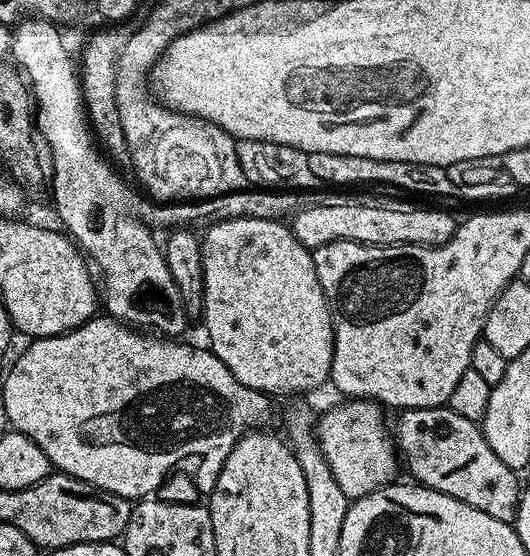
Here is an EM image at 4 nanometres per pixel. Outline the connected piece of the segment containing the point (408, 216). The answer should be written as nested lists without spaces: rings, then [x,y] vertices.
[[[333,201],[330,205],[309,205],[301,207],[291,217],[293,233],[311,251],[336,241],[354,241],[364,245],[442,245],[453,237],[458,218],[441,209],[396,209],[393,205],[368,205],[365,201]]]

